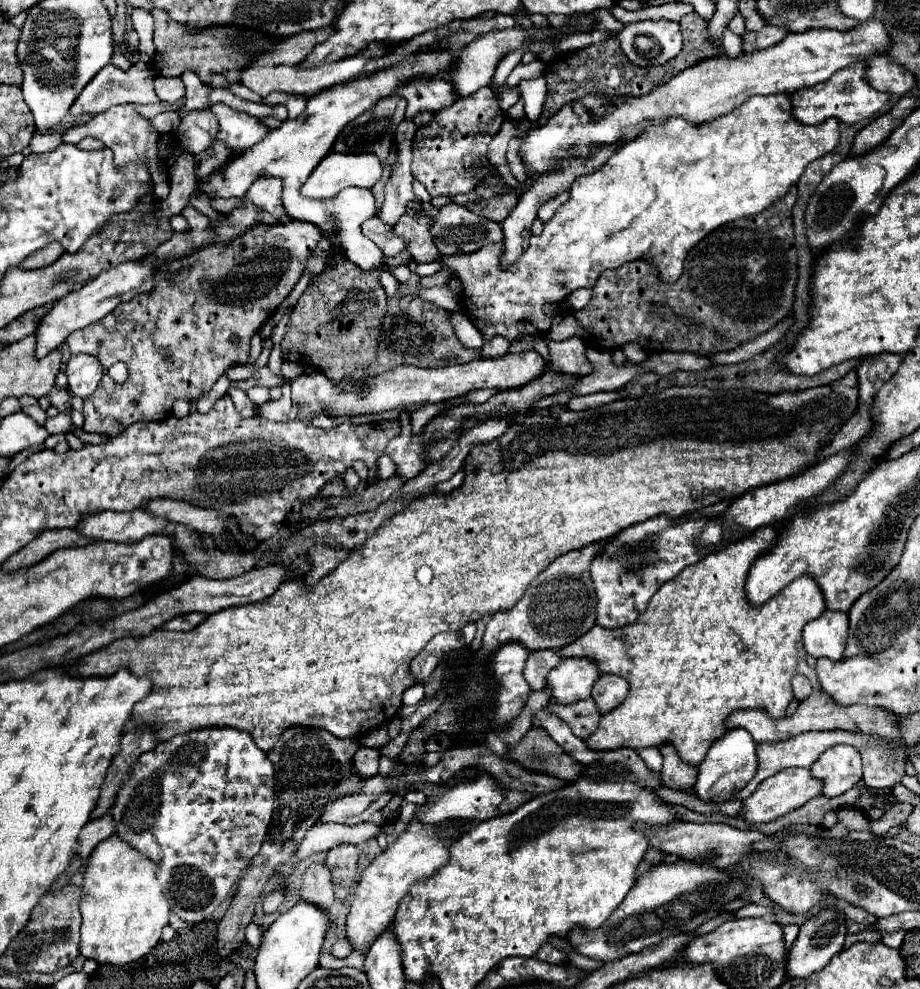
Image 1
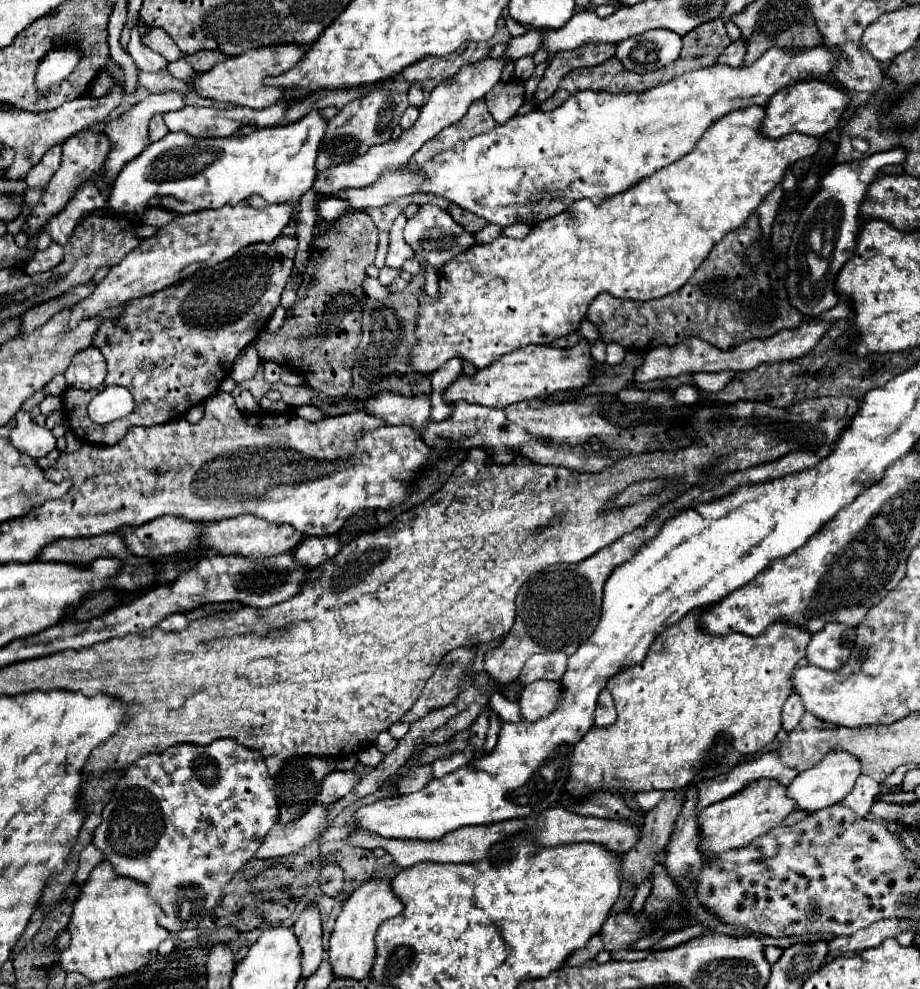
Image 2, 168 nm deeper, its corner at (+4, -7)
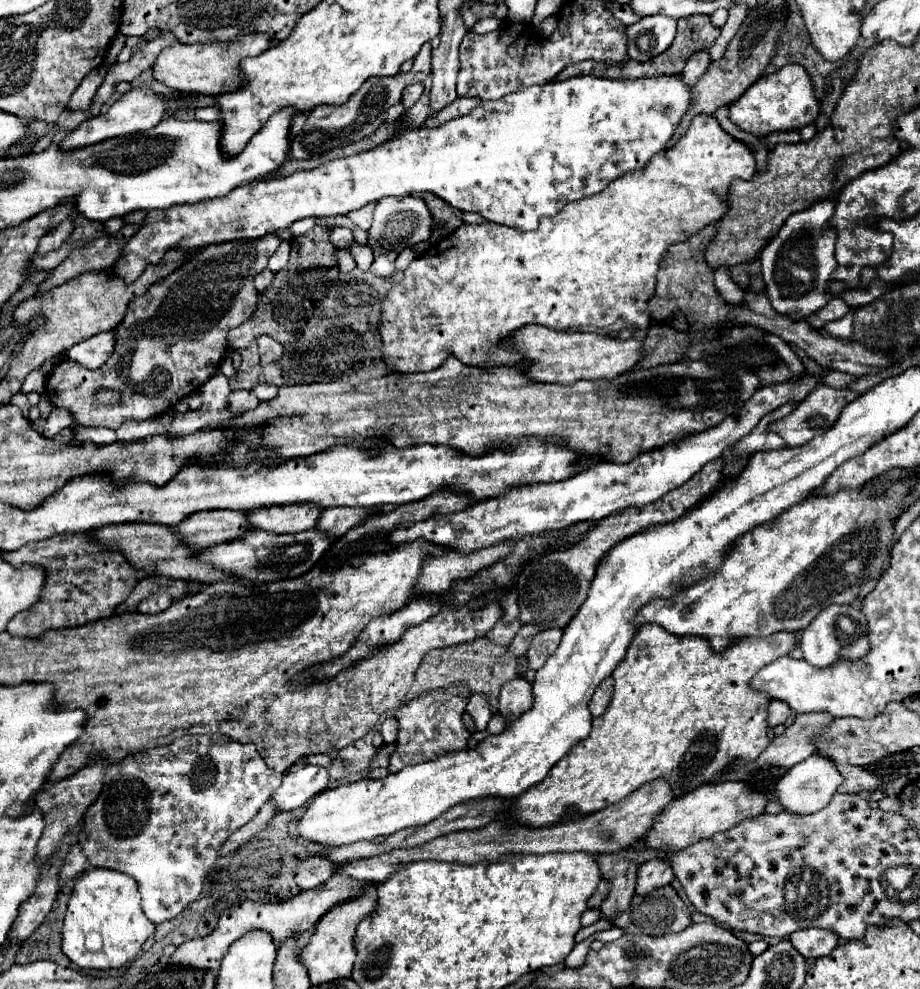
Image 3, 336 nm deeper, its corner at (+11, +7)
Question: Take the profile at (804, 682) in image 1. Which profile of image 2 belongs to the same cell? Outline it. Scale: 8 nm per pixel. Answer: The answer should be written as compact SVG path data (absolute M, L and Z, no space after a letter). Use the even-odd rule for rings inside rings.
M793 692L793 694L787 698L785 706L783 706L783 728L785 728L787 732L789 732L791 728L795 728L795 726L799 724L799 720L801 720L803 712L805 712L805 706L803 706L803 702L801 702L801 696L799 696L797 692Z

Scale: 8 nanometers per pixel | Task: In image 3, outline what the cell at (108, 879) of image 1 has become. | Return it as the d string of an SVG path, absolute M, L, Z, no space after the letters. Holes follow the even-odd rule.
M92 868L84 872L84 876L80 876L74 884L64 918L62 950L78 968L122 968L138 958L144 940L154 934L154 928L156 926L144 916L140 908L140 894L136 892L136 882L130 876L124 876L116 870ZM86 944L100 948L90 952Z

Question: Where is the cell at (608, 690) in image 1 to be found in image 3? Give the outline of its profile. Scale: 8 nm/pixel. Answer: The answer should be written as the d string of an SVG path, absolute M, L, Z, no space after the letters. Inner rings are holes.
M608 676L608 678L600 684L600 688L596 688L592 700L588 702L588 710L592 712L592 716L600 716L600 714L608 708L610 696L612 696L612 686L614 686L614 680L612 680L612 676Z

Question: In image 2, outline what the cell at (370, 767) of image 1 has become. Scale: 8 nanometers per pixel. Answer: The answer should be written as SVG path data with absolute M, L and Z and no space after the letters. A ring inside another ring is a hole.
M335 770L331 772L323 784L321 784L321 794L317 796L319 804L331 804L347 796L361 780L361 774L357 770Z

